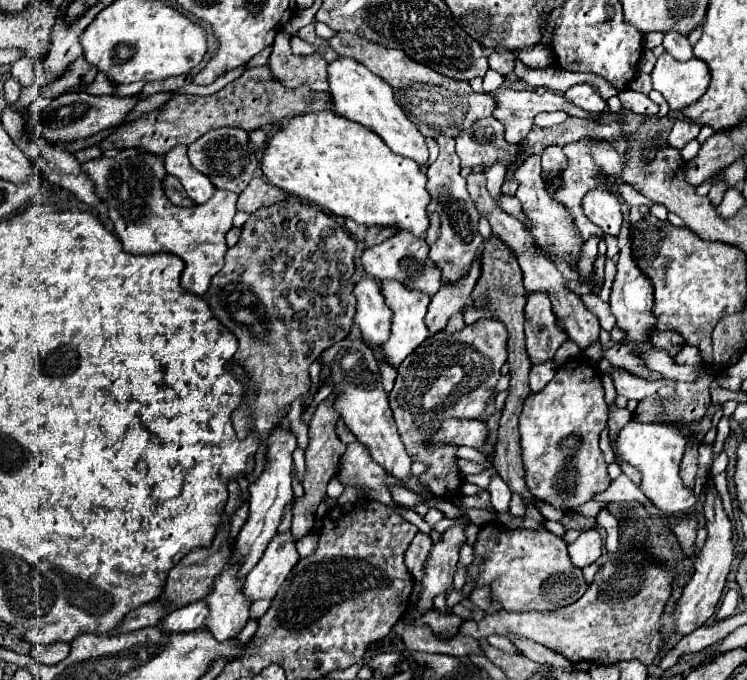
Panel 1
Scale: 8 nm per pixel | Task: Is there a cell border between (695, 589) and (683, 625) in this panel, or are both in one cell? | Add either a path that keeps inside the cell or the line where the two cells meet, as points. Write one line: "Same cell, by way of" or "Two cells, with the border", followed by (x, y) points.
Same cell, by way of (688, 606)

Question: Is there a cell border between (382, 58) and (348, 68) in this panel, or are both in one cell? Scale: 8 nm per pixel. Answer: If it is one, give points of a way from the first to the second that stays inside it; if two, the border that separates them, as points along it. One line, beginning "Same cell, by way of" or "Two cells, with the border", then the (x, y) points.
Two cells, with the border (336, 56), (352, 57), (367, 67), (371, 73), (387, 81), (393, 88), (397, 105), (403, 109), (405, 115), (419, 129)

